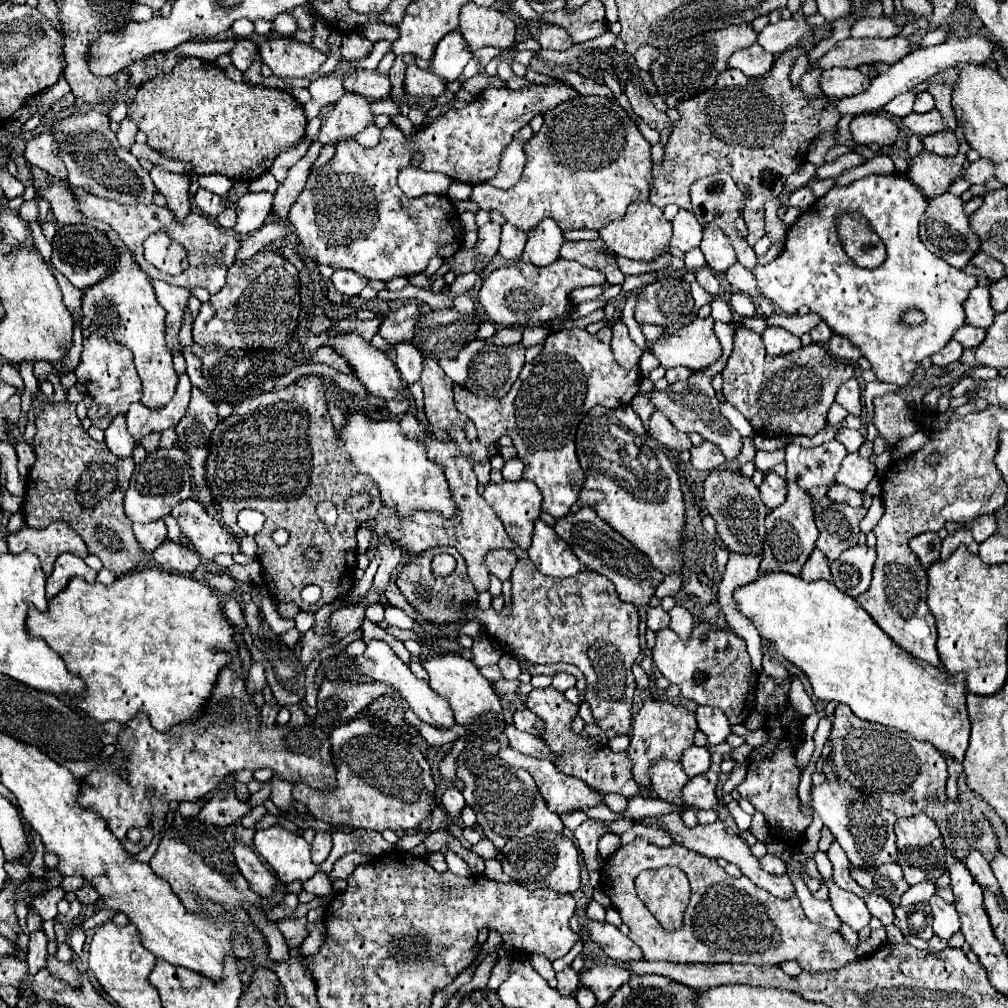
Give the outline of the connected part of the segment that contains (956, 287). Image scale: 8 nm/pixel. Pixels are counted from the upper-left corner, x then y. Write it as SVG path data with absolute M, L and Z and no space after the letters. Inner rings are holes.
M906 173L868 175L848 187L834 187L808 211L804 211L788 229L784 251L772 263L754 267L752 273L758 281L758 289L786 315L794 315L802 305L808 305L810 311L818 313L834 333L850 339L862 351L862 355L872 363L872 371L876 373L878 381L906 385L920 361L940 351L952 339L952 333L966 323L962 303L964 299L968 299L970 289L976 287L974 277L966 275L960 269L954 269L944 259L930 253L926 245L918 239L918 221L922 219L924 209L928 209L928 197L910 181ZM858 211L866 219L868 227L886 245L886 261L876 269L858 267L844 253L838 237L838 219L842 215ZM912 307L920 309L926 315L926 321L918 327L906 327L900 323L900 315Z

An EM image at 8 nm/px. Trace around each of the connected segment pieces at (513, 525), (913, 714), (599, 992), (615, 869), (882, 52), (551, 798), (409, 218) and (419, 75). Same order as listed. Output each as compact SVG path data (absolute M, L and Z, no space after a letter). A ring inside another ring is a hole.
M500 481L490 483L482 493L486 503L500 517L508 537L520 547L528 549L534 521L540 515L542 495L532 481Z
M780 571L760 573L756 581L734 591L734 601L738 611L756 625L762 641L768 641L776 655L788 659L806 673L816 699L844 703L860 719L906 731L918 741L930 741L938 751L950 753L956 761L964 759L970 739L964 673L950 675L894 645L864 607L836 589L832 581L804 581L802 577Z
M594 965L580 973L582 987L590 989L598 1003L606 1003L620 985L630 979L630 973L622 965Z
M636 837L632 842L620 847L618 853L610 855L602 869L600 869L600 887L598 887L616 907L622 921L630 927L630 939L642 949L644 959L652 961L672 961L672 963L754 963L754 965L780 965L784 961L796 959L804 971L818 973L818 971L832 971L840 969L846 963L856 959L854 947L838 933L830 931L820 923L810 921L804 915L802 903L798 897L792 899L778 899L768 891L756 887L748 877L730 877L716 859L708 859L696 851L686 849L684 845L670 845L666 849L647 843L646 838ZM666 865L676 865L682 869L690 881L692 893L690 903L684 911L684 925L674 931L666 931L656 917L648 911L648 907L638 899L634 891L634 879L644 869L658 869Z
M896 35L892 39L844 39L834 49L830 49L824 57L818 59L816 65L820 69L832 67L858 67L862 63L888 63L904 59L910 53L910 37Z
M504 747L500 749L500 759L504 759L506 763L510 763L512 767L518 767L518 769L526 769L530 771L530 775L534 777L536 785L538 785L538 791L540 795L544 797L548 809L552 809L552 813L556 815L562 815L562 813L572 813L572 811L582 811L582 809L588 809L588 807L596 807L596 805L604 805L604 799L598 791L594 791L588 783L580 781L578 777L570 777L570 775L564 775L560 773L554 763L550 759L536 759L536 757L528 757L512 747Z
M558 81L552 85L530 85L520 91L512 91L508 87L502 89L488 87L464 109L458 111L450 109L448 113L434 119L426 127L416 129L410 137L406 137L396 125L390 123L388 127L382 129L380 143L374 149L366 149L358 145L354 139L340 141L336 145L334 157L318 171L312 171L308 175L306 187L302 189L302 193L298 195L288 213L288 219L294 225L296 235L306 249L306 255L316 263L330 265L332 269L352 269L364 275L366 279L380 279L380 281L390 281L400 275L410 277L422 273L432 257L448 259L456 255L456 251L464 243L462 241L464 231L452 201L446 195L424 195L418 199L406 197L396 183L398 171L412 161L414 153L422 153L420 169L424 171L446 173L448 177L470 185L486 183L500 171L502 151L512 141L514 133L520 131L524 125L528 125L536 113L546 113L548 109L572 97L578 97L578 93L572 87Z
M410 65L406 69L404 89L408 95L416 97L438 97L446 91L446 83L432 71L424 71L418 65Z

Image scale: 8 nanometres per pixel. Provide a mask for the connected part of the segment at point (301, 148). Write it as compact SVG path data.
M302 137L294 147L290 147L288 151L284 151L284 153L280 153L276 159L274 159L274 163L272 163L272 167L270 167L270 171L272 171L272 175L282 183L284 179L286 179L286 175L288 175L288 169L300 159L300 157L304 157L304 153L308 151L308 147L310 147L310 139L306 139L306 137Z

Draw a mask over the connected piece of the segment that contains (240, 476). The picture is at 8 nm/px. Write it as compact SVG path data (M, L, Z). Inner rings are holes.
M306 375L294 381L292 385L272 391L272 393L262 393L256 397L250 397L242 401L238 407L234 407L234 413L220 421L212 433L212 441L208 447L208 461L206 461L206 485L210 487L210 493L220 507L222 521L232 529L236 537L244 537L244 531L236 525L236 515L240 509L258 509L266 515L266 525L262 531L254 537L258 543L258 553L256 557L264 557L264 577L268 593L274 597L276 603L296 603L302 607L302 597L300 591L306 585L318 585L322 589L322 599L314 605L308 605L302 611L318 611L322 605L332 603L338 597L344 597L354 579L354 569L356 569L356 531L362 521L368 517L374 517L378 513L382 499L378 493L378 487L370 481L370 477L360 475L354 471L350 465L348 457L344 451L340 451L336 433L326 409L326 397L324 397L324 377L322 375ZM368 493L370 495L370 511L360 513L356 511L350 513L346 509L346 503L350 497ZM320 501L332 501L338 507L338 523L336 525L326 525L318 519L316 515L316 505ZM278 527L284 527L290 533L290 541L284 547L276 547L270 539L270 533ZM314 545L322 547L322 563L316 565L314 569L306 567L302 561L302 551L304 547Z

